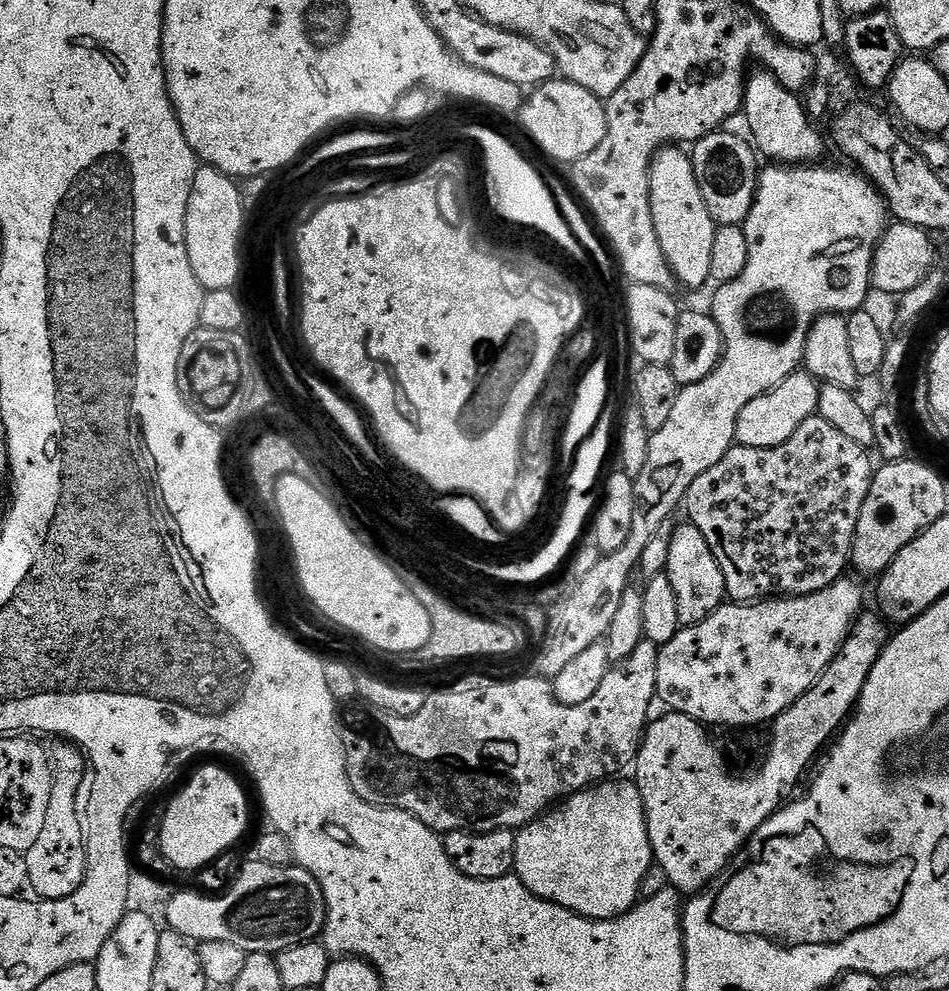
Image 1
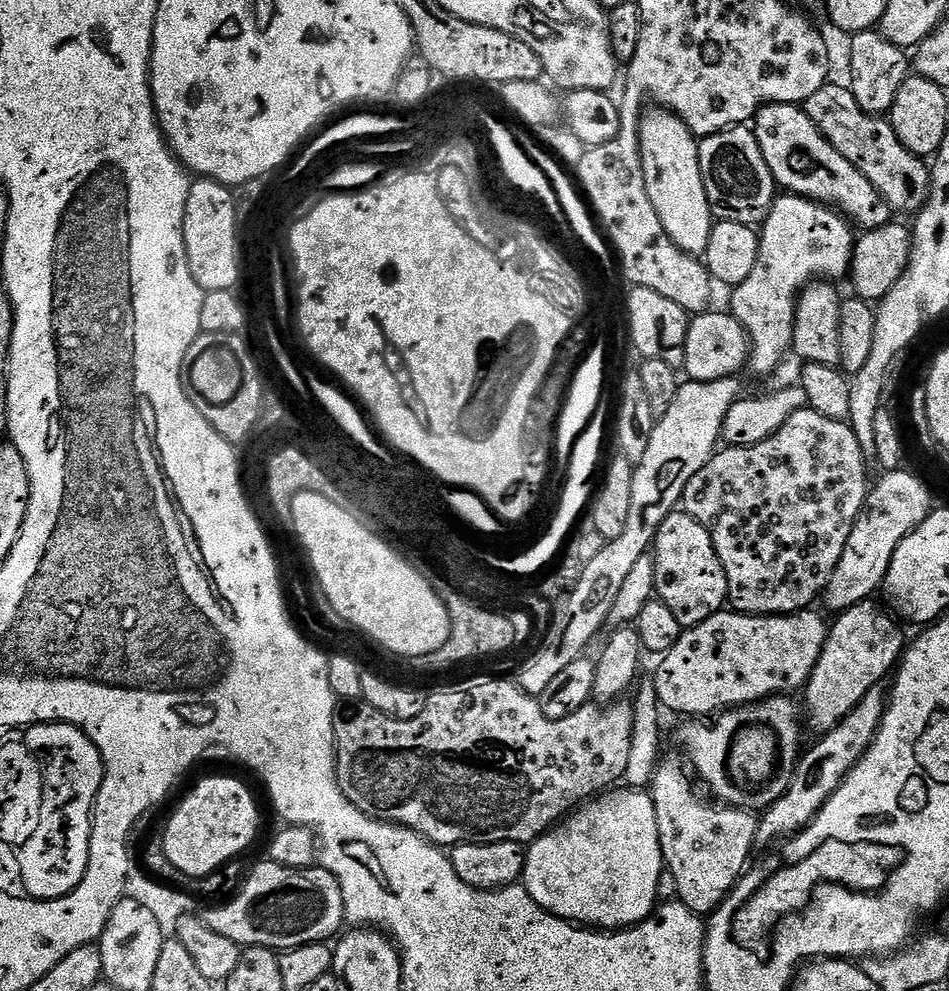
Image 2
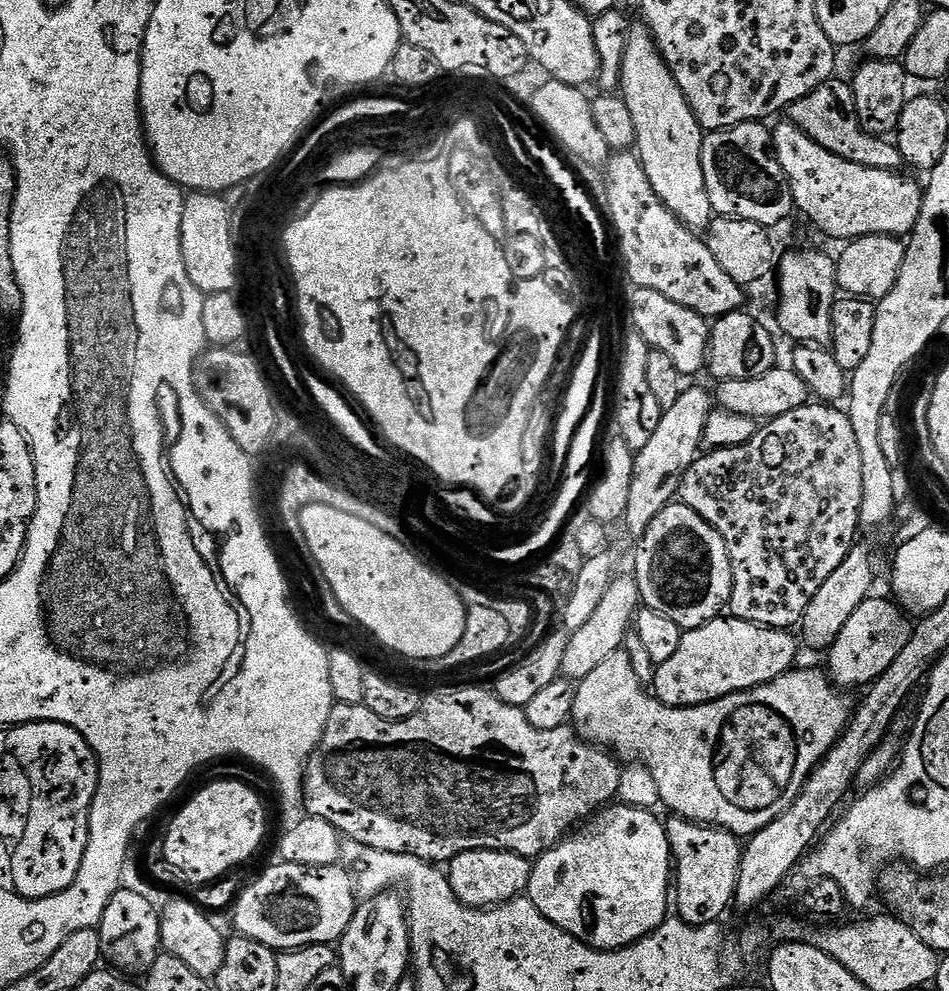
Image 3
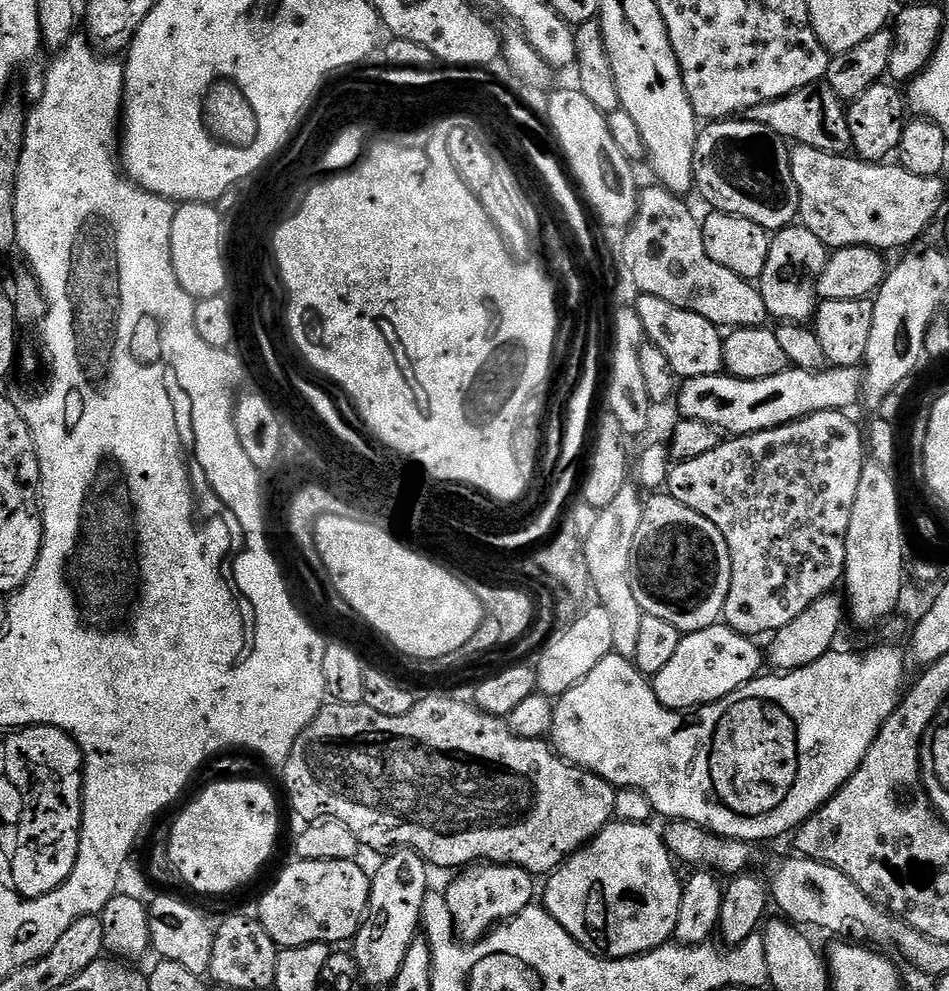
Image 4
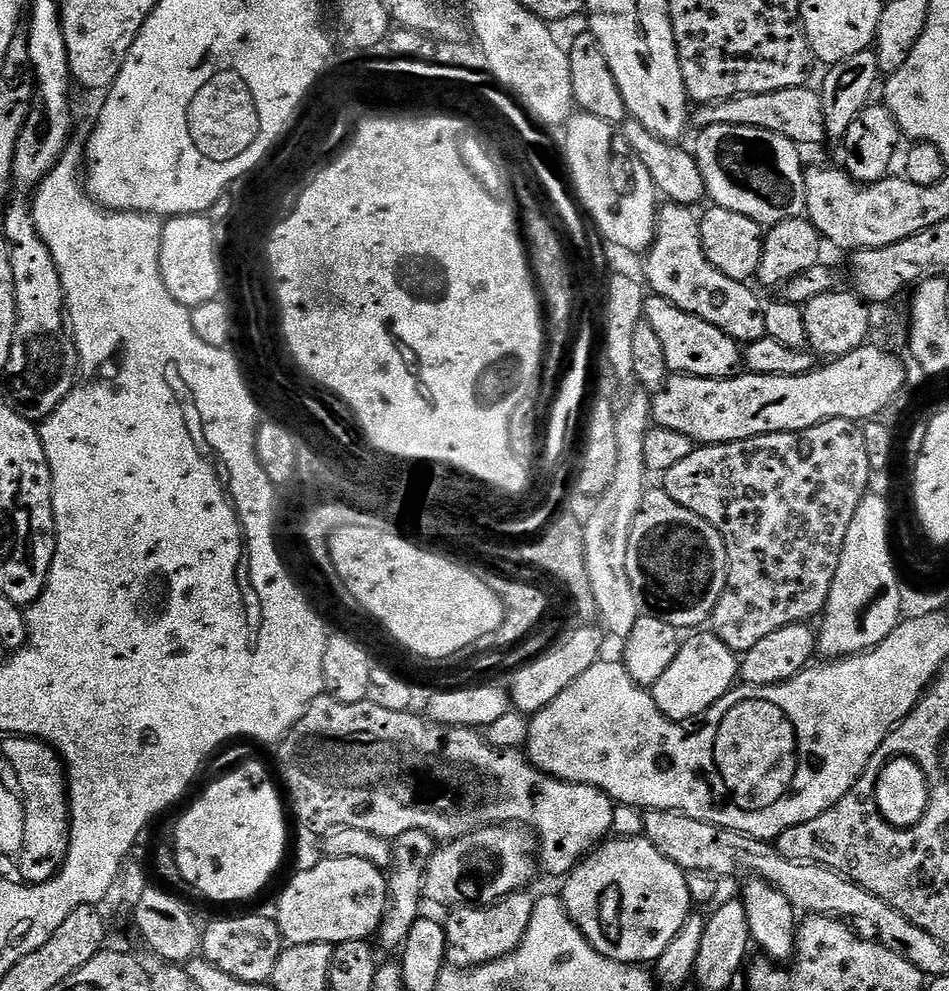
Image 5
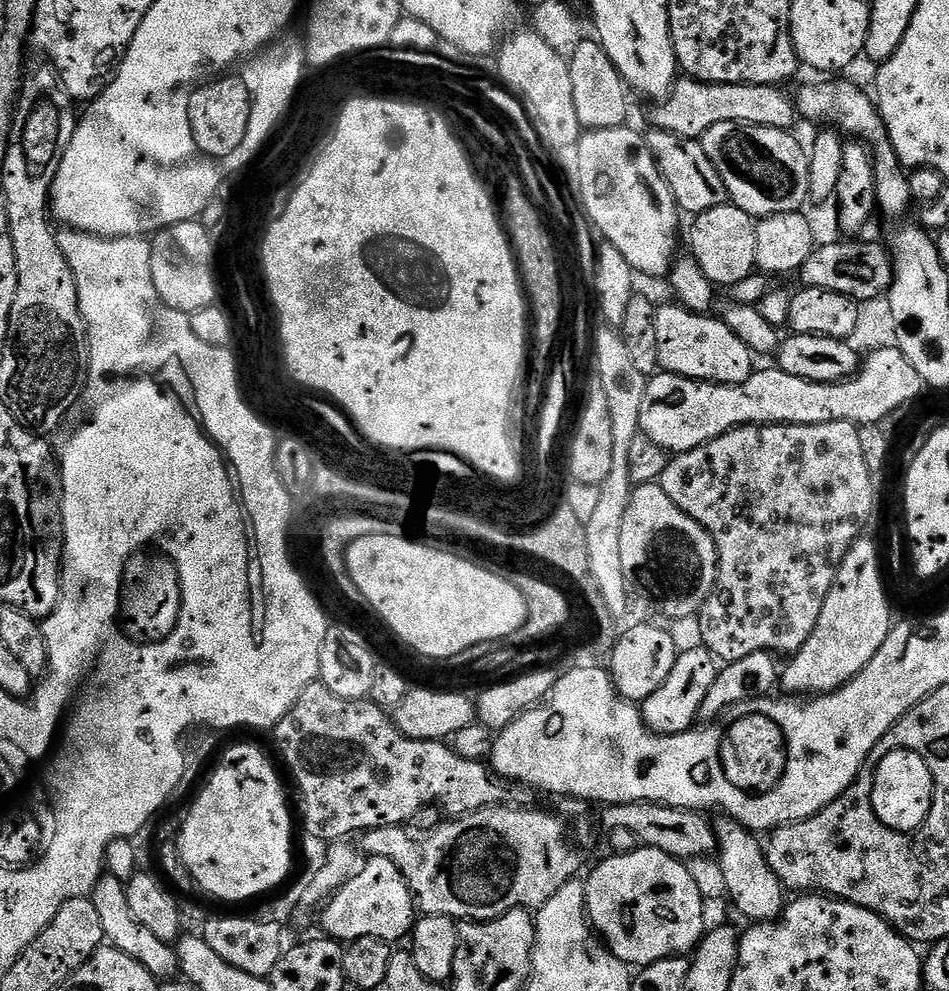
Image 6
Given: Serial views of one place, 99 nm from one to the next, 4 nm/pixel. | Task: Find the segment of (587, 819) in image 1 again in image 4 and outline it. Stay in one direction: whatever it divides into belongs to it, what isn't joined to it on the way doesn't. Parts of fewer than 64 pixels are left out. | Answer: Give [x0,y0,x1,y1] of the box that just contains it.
[542,822,682,960]

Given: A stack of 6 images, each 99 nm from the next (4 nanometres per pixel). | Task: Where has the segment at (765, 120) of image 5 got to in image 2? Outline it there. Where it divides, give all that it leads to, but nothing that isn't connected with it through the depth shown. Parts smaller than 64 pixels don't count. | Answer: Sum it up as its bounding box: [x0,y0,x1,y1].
[802,83,932,214]

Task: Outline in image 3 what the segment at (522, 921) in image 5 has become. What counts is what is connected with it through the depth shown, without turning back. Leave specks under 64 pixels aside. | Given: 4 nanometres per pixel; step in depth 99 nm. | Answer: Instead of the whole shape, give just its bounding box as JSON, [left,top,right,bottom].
[446,850,533,908]

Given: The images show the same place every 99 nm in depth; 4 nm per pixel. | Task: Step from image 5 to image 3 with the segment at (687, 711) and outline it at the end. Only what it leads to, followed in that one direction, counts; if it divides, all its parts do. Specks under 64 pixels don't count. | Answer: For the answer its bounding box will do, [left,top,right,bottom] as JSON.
[654,614,797,708]

